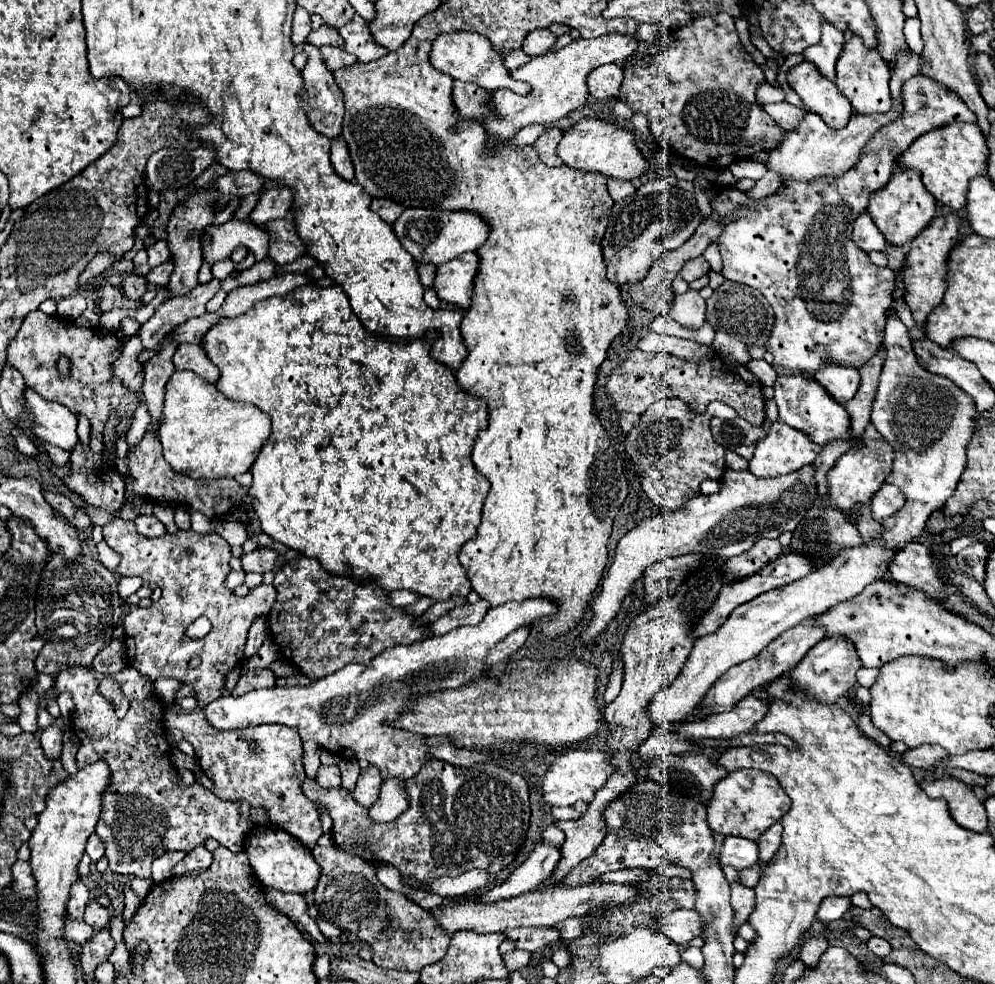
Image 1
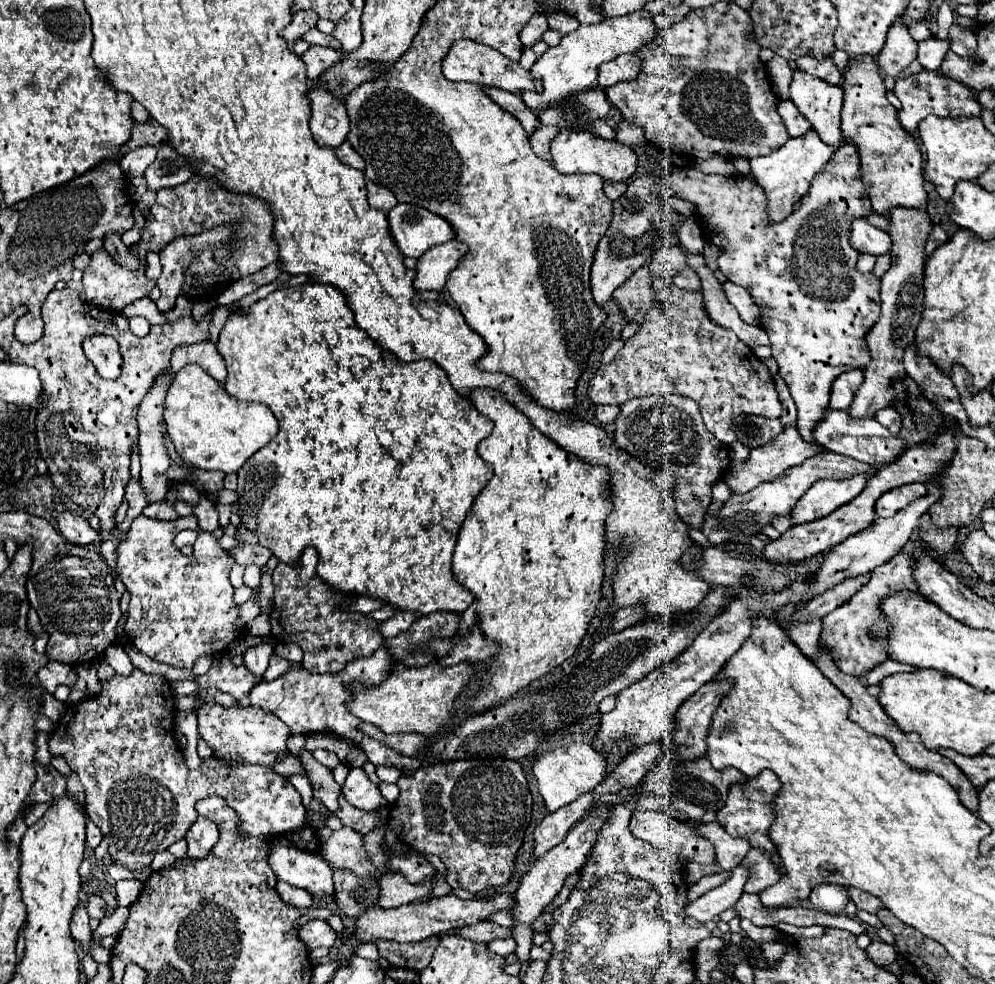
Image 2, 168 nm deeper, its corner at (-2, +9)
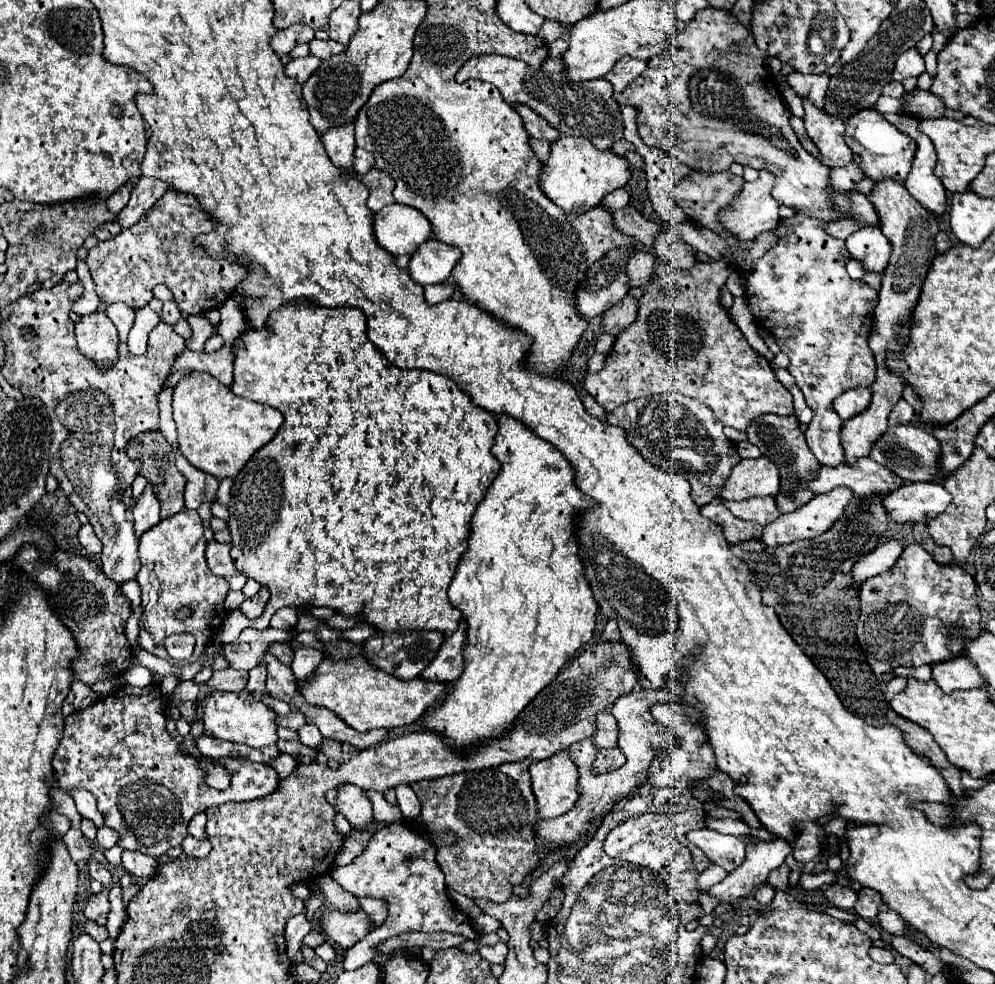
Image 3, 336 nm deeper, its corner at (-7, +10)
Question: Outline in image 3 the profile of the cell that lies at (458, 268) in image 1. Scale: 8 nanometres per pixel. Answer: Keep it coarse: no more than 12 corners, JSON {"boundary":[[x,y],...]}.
{"boundary":[[429,239],[411,253],[419,285],[447,281],[461,249]]}

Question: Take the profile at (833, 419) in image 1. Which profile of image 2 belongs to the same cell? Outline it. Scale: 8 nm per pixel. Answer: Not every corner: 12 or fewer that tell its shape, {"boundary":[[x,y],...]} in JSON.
{"boundary":[[826,408],[814,442],[866,464],[890,464],[898,438],[874,418]]}

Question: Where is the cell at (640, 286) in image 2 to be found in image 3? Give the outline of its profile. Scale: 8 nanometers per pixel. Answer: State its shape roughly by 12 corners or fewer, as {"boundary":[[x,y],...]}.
{"boundary":[[625,297],[603,313],[605,333],[617,335],[637,317],[637,299]]}

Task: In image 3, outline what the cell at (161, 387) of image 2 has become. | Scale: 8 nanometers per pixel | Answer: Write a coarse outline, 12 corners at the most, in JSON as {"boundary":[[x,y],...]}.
{"boundary":[[147,485],[133,509],[133,529],[141,537],[161,521],[159,499]]}

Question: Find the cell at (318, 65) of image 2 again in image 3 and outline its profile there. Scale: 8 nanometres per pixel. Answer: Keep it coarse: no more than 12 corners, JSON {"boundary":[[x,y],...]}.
{"boundary":[[313,55],[291,59],[285,73],[297,83],[305,83],[319,67]]}

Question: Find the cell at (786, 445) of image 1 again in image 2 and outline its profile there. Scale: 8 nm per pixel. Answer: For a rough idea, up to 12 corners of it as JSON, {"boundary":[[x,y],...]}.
{"boundary":[[796,426],[750,450],[746,466],[724,476],[744,494],[818,454]]}

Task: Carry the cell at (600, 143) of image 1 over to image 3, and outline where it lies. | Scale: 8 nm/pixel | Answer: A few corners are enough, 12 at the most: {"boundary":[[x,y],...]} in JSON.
{"boundary":[[559,137],[539,189],[583,213],[623,187],[623,157],[583,137]]}

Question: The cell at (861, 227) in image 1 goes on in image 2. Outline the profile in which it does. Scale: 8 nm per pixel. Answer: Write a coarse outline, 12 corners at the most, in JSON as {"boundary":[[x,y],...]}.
{"boundary":[[866,218],[852,222],[850,244],[858,252],[890,252],[890,236]]}

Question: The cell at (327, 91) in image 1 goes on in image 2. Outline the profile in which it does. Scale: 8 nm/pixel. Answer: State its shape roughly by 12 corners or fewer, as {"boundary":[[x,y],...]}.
{"boundary":[[312,84],[310,130],[320,146],[346,140],[348,114],[326,86]]}

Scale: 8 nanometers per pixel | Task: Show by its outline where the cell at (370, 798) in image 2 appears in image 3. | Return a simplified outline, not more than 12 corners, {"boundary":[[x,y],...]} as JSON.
{"boundary":[[357,785],[337,789],[335,811],[351,829],[373,821],[371,801]]}

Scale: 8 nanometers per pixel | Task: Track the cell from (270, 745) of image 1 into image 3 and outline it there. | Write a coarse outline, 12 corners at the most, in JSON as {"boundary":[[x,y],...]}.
{"boundary":[[211,691],[203,735],[265,747],[275,713],[251,693]]}

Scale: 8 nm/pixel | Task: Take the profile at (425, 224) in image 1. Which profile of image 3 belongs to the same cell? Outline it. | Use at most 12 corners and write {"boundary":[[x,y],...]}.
{"boundary":[[391,203],[373,215],[373,233],[391,255],[431,239],[431,223]]}

